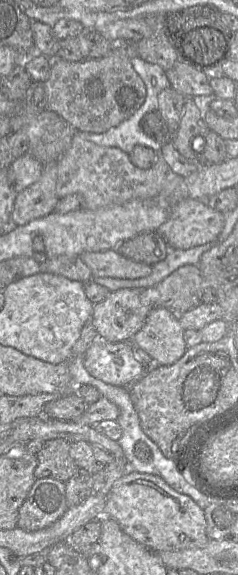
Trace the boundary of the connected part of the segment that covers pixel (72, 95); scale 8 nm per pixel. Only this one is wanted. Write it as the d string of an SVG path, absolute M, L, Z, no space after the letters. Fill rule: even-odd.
M114 44L108 55L79 62L51 59L49 78L44 82L44 107L57 113L75 130L103 133L130 118L144 103L144 81L131 64L131 44Z

